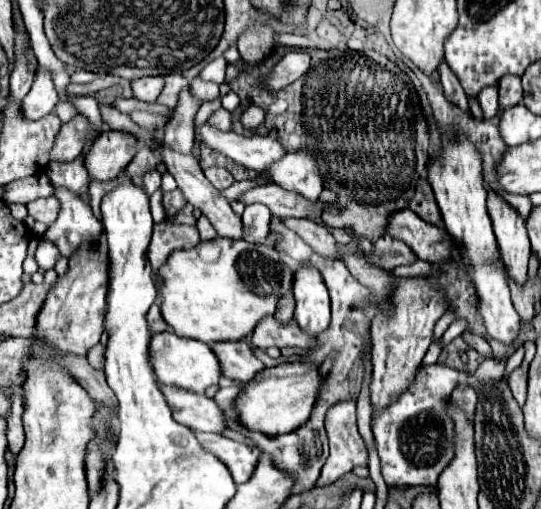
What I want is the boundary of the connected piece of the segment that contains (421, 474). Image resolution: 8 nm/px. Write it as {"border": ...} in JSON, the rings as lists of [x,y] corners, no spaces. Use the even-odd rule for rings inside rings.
{"border":[[[508,357],[486,359],[474,373],[456,371],[438,363],[418,365],[410,389],[406,389],[394,403],[374,409],[372,435],[382,459],[382,475],[388,485],[436,485],[438,475],[454,457],[454,423],[446,417],[444,397],[448,397],[460,383],[470,383],[476,389],[480,383],[498,381],[506,371],[506,359]]]}

